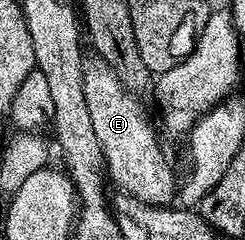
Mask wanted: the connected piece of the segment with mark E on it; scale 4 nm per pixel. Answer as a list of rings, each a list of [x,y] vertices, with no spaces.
[[[90,54],[82,62],[82,78],[84,86],[84,102],[88,102],[88,114],[92,118],[92,131],[96,133],[96,142],[100,142],[102,160],[106,163],[108,178],[114,182],[115,189],[119,193],[126,193],[140,202],[170,206],[176,200],[176,180],[173,180],[174,172],[162,153],[162,144],[146,117],[146,108],[137,100],[131,89],[125,88],[116,78],[116,74],[97,54]]]

